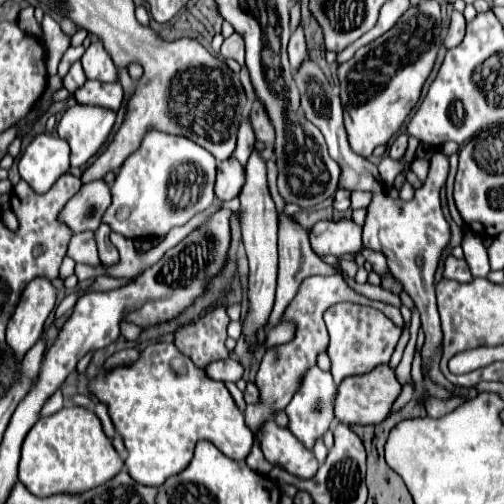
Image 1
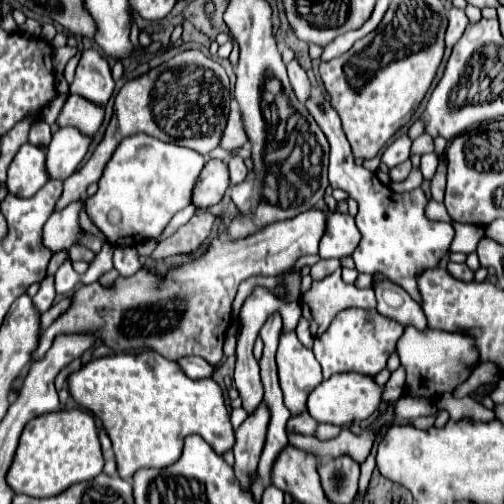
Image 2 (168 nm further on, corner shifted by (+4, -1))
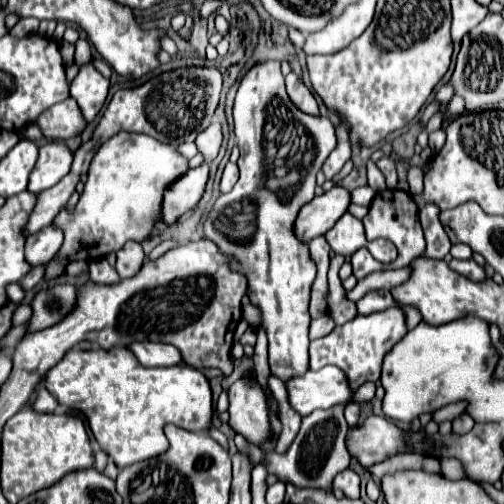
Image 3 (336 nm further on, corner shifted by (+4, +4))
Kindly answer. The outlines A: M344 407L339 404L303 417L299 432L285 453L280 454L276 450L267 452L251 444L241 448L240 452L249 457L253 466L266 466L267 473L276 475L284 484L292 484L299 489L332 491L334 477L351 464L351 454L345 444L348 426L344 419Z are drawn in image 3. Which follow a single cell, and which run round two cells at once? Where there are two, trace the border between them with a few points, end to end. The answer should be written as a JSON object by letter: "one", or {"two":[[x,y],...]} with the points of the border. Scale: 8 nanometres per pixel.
{"A":"one"}

